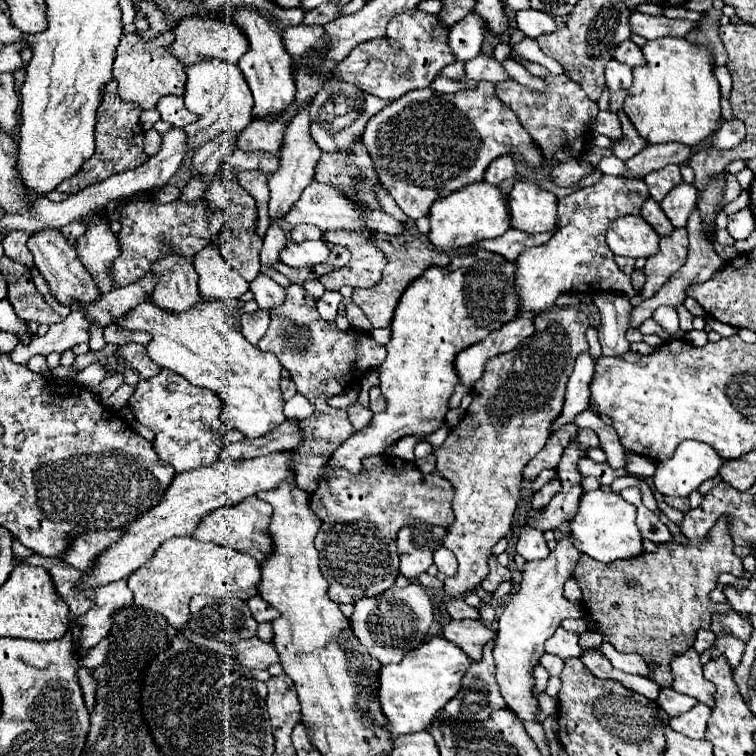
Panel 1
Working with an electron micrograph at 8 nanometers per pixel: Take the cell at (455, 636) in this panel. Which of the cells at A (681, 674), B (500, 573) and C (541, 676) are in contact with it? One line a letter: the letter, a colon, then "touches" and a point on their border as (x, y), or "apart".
A: apart
B: apart
C: apart

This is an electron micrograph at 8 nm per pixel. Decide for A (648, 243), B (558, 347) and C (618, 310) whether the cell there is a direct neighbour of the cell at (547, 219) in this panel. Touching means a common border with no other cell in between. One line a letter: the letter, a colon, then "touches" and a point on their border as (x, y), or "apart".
A: apart
B: apart
C: apart

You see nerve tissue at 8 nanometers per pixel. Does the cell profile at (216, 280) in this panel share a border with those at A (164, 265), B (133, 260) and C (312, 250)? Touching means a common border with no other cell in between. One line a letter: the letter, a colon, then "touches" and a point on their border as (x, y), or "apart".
A: touches (197, 278)
B: touches (202, 249)
C: apart

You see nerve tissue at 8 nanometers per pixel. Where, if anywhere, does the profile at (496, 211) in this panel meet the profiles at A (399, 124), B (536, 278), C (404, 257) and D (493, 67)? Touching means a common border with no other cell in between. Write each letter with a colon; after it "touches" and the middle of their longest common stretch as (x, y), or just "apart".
A: touches (452, 193)
B: apart
C: touches (437, 248)
D: apart

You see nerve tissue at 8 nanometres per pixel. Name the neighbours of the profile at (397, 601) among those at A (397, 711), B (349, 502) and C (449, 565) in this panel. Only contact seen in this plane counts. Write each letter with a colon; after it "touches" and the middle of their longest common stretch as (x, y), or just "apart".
A: touches (404, 655)
B: touches (373, 596)
C: apart

